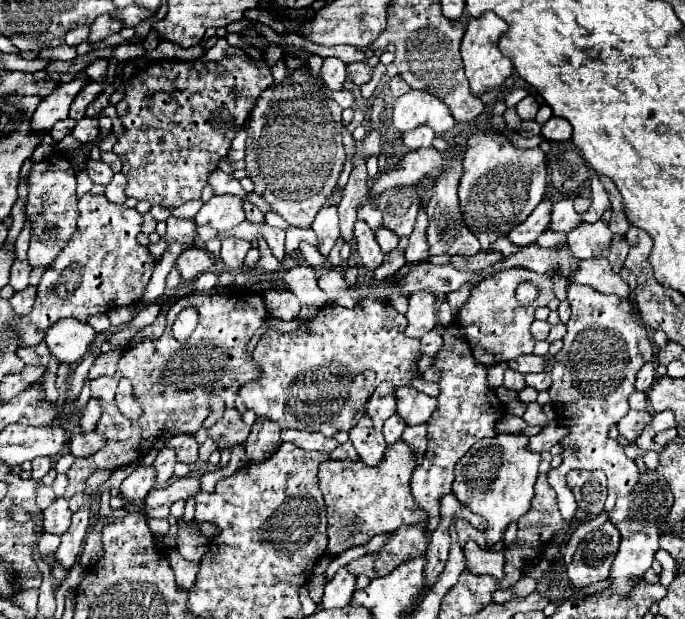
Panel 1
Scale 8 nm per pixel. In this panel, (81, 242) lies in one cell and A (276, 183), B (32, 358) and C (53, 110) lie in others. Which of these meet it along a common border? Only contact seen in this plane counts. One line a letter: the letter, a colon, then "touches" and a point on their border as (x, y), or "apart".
A: apart
B: touches (32, 345)
C: apart

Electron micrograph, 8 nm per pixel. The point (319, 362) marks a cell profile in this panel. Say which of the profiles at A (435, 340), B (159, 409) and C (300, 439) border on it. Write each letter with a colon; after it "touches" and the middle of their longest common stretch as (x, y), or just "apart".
A: touches (419, 346)
B: touches (251, 380)
C: touches (309, 431)

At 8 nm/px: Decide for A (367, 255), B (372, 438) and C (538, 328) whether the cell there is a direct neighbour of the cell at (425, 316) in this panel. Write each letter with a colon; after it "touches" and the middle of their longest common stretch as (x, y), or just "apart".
A: apart
B: apart
C: apart

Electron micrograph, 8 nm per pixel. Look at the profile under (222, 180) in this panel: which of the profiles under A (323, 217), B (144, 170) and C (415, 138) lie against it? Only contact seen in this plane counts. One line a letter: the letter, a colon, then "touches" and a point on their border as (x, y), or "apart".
A: apart
B: touches (209, 175)
C: apart

